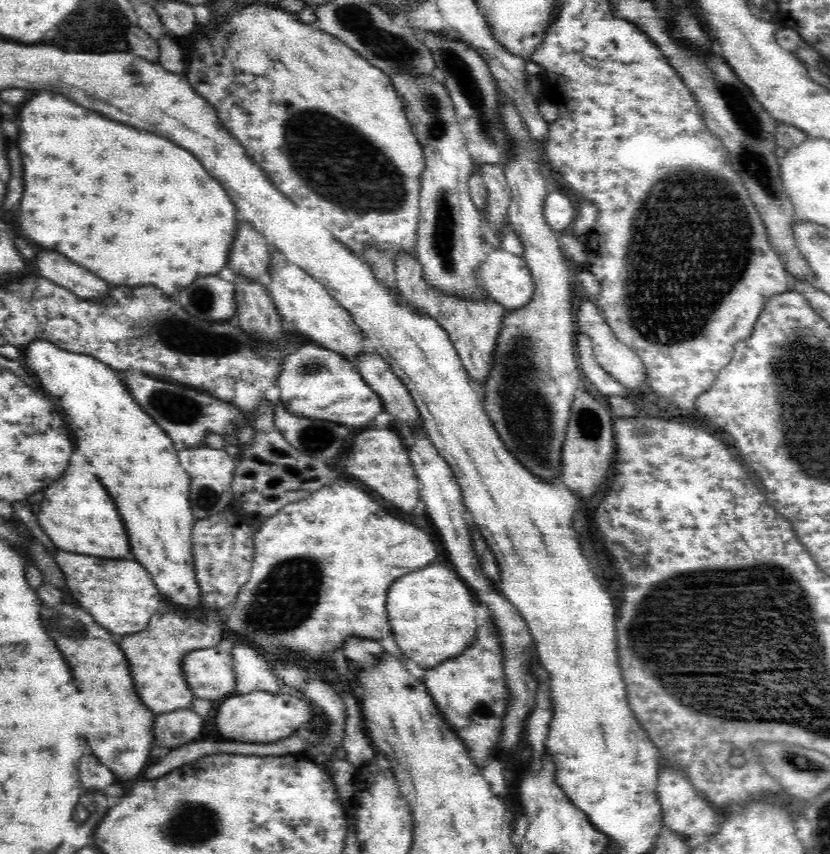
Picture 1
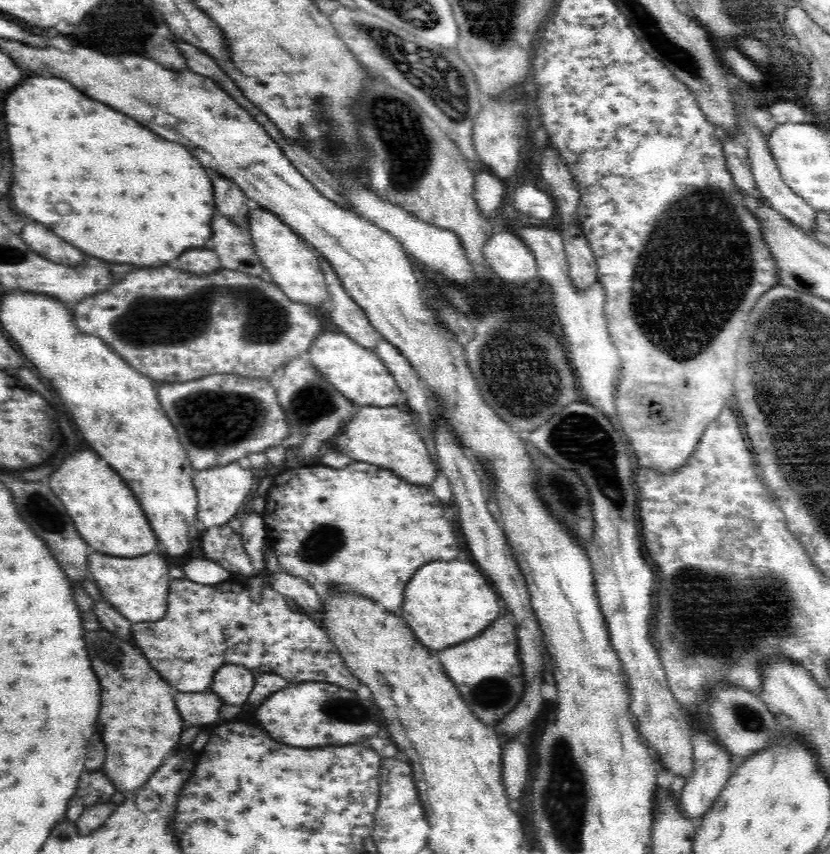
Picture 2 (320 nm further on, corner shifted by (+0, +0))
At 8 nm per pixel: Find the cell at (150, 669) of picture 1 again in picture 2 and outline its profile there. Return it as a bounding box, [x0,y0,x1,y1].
[132,577,361,692]

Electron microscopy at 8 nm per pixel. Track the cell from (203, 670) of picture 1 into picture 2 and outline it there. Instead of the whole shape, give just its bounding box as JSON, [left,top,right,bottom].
[209,665,255,706]

